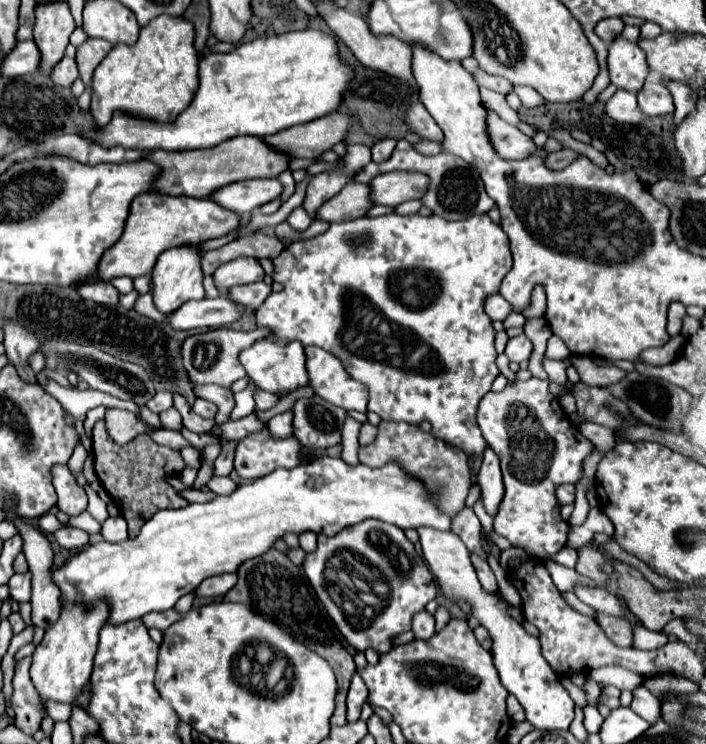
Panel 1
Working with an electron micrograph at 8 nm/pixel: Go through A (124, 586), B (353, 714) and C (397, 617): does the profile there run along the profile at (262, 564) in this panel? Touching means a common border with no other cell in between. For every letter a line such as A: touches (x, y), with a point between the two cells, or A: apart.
A: touches (253, 558)
B: touches (346, 697)
C: touches (326, 610)

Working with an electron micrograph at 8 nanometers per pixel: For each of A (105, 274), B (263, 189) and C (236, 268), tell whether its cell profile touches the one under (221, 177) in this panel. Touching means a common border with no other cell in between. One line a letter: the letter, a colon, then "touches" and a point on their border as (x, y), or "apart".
A: touches (180, 195)
B: touches (241, 180)
C: apart

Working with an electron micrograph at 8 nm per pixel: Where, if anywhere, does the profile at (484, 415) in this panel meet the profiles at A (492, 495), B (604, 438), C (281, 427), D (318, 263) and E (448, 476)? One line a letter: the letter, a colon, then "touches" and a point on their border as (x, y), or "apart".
A: touches (501, 476)
B: touches (586, 437)
C: apart
D: touches (476, 419)
E: apart

